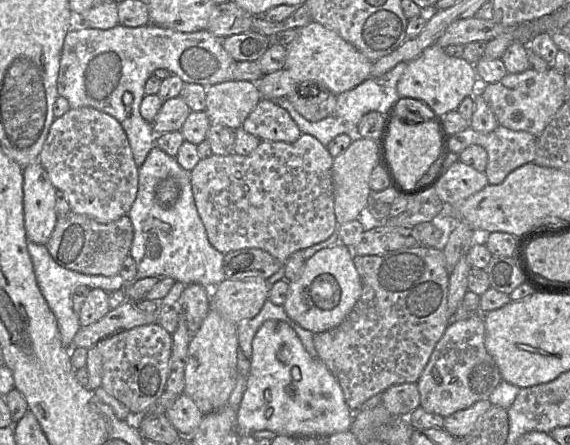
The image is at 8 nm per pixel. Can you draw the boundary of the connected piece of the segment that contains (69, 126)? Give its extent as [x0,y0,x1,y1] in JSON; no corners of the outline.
[39,107,138,223]

